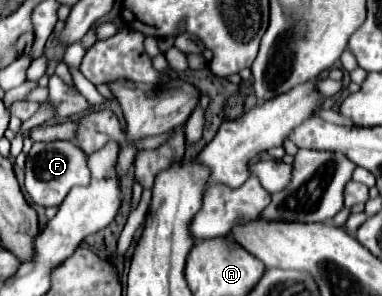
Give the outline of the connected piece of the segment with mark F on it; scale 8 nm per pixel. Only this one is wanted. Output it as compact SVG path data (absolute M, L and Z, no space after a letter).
M36 142L28 152L26 192L36 204L44 208L60 206L66 194L74 186L88 182L90 182L90 172L86 164L86 154L74 142Z

